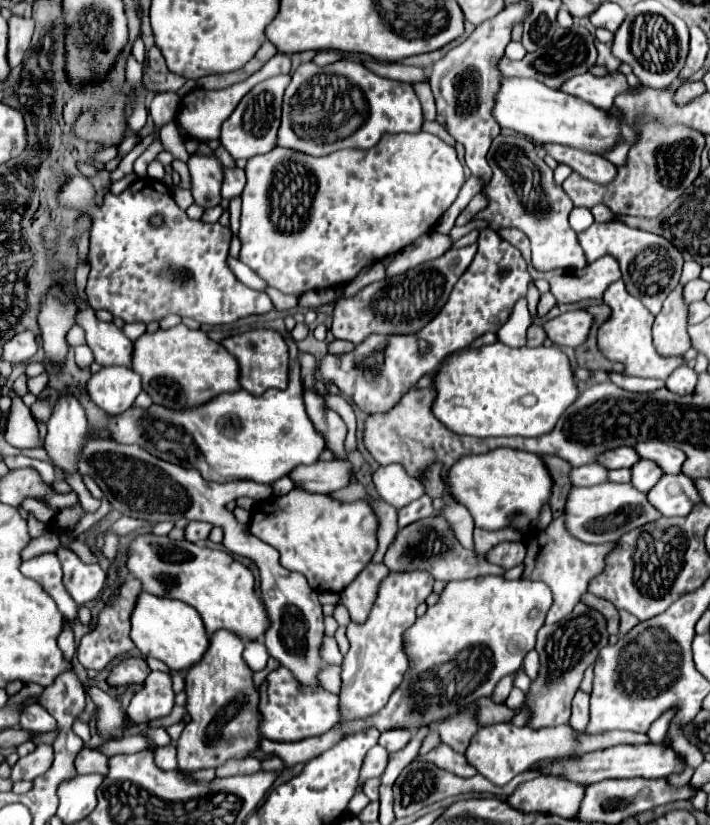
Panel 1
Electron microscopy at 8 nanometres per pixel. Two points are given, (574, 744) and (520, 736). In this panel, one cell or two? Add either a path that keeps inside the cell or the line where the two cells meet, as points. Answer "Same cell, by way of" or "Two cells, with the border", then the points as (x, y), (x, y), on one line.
Same cell, by way of (547, 740)

